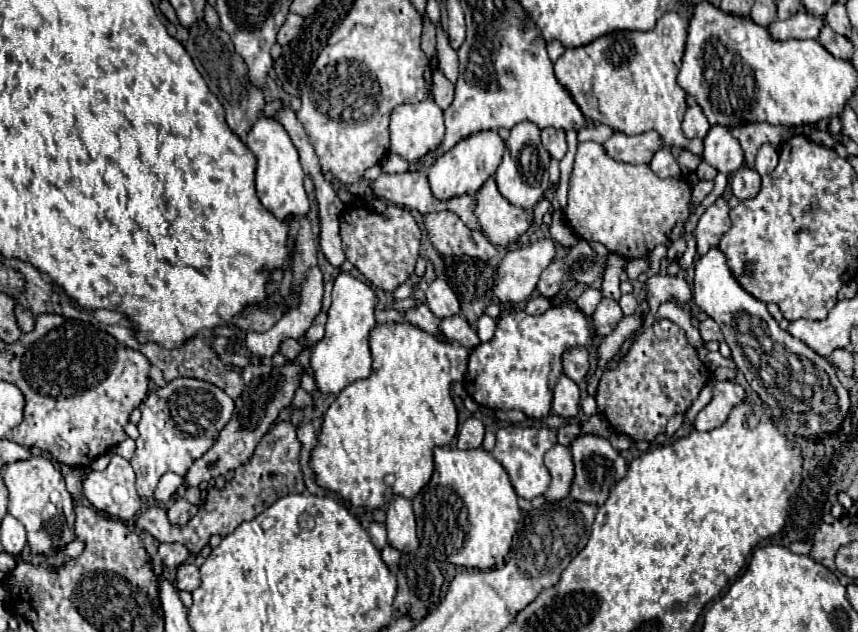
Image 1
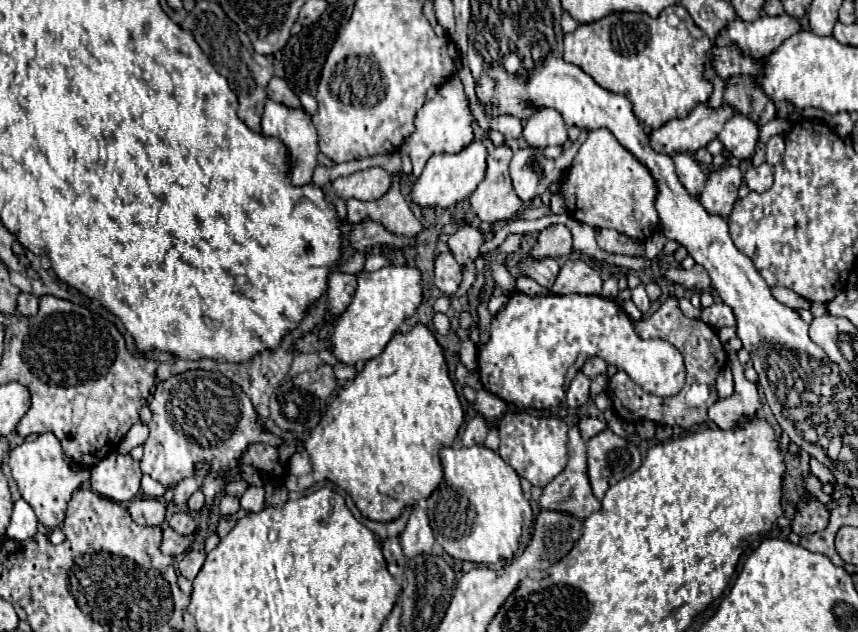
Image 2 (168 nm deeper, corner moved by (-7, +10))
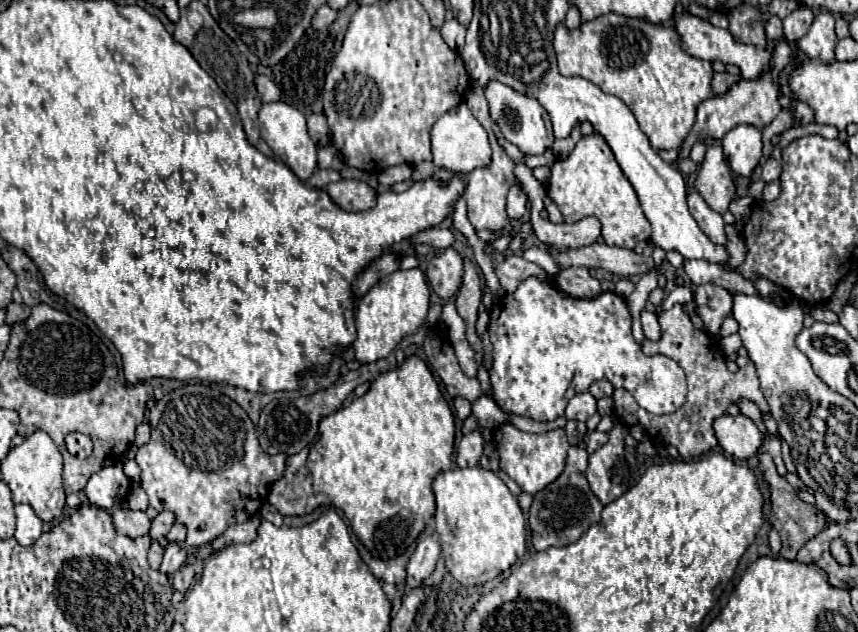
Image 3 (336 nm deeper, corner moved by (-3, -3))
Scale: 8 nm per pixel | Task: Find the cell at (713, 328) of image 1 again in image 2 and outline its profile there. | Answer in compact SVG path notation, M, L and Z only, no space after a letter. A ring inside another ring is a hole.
M714 303L708 309L702 309L702 321L708 323L712 329L720 329L726 325L736 325L734 313L726 303Z

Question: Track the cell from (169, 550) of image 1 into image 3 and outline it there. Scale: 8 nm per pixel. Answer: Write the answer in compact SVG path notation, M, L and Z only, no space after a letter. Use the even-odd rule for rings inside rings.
M152 542L150 546L150 552L148 552L148 562L154 570L160 568L160 562L162 562L162 554L164 554L164 548L158 544L158 542Z

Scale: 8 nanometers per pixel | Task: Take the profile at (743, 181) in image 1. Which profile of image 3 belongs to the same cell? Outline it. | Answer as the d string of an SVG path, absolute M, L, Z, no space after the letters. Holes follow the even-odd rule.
M778 180L768 182L768 184L764 186L764 190L762 190L762 198L760 198L760 202L776 200L776 198L778 198L778 194L780 194L780 182L778 182Z

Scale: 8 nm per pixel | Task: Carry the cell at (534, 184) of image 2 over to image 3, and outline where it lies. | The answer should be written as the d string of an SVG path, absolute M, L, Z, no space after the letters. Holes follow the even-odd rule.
M512 184L510 192L508 192L508 204L506 204L508 216L510 218L522 218L526 214L526 206L528 206L526 192L522 190L520 184Z

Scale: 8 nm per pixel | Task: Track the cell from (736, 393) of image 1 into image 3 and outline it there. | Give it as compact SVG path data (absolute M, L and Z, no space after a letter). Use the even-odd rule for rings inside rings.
M724 414L716 418L714 432L724 452L738 460L750 458L762 444L762 434L758 426L744 414L738 414L738 416Z

